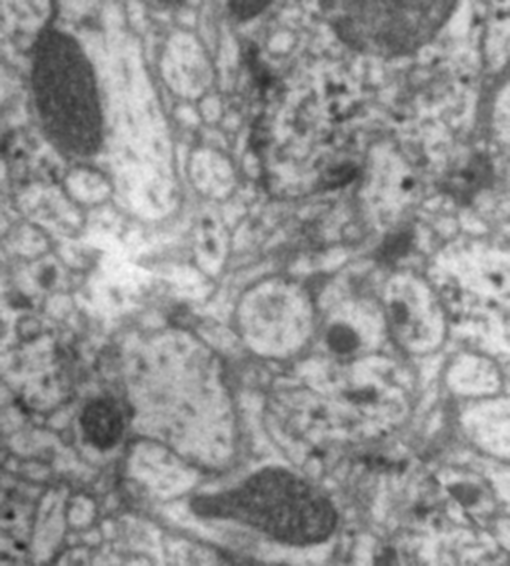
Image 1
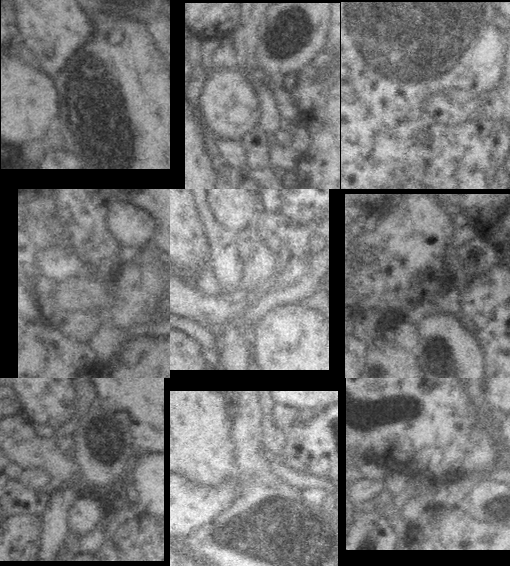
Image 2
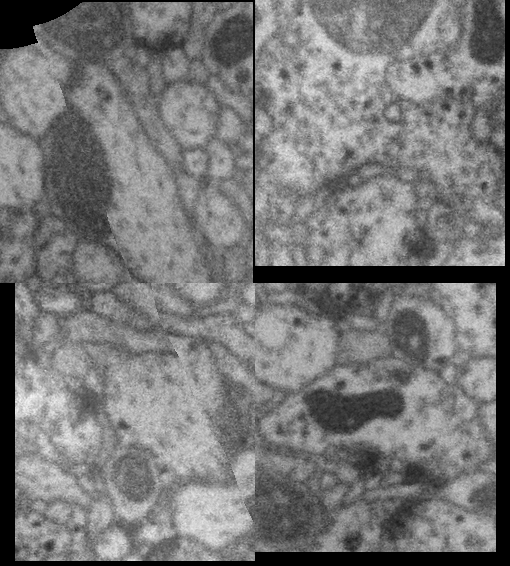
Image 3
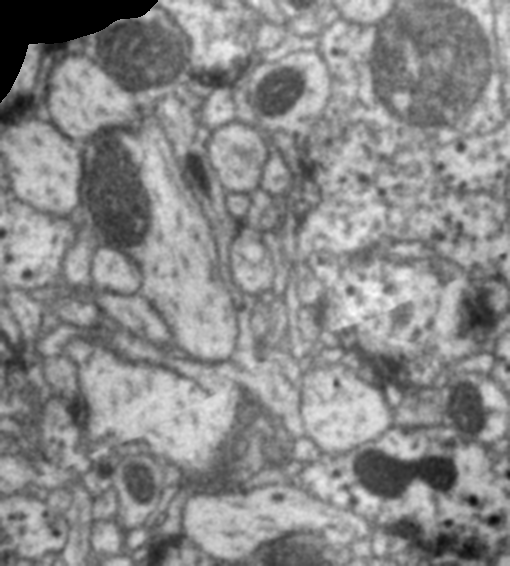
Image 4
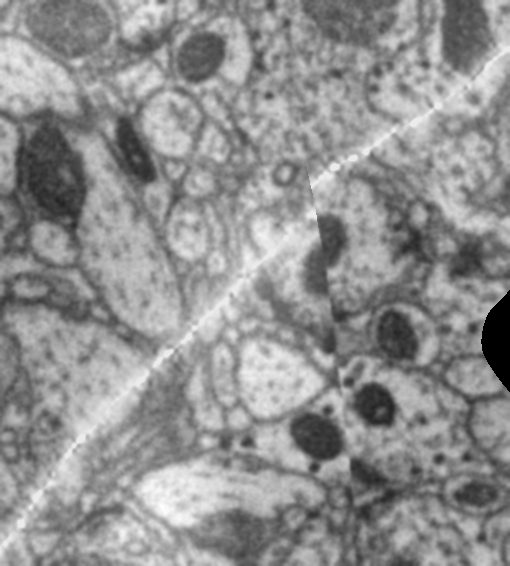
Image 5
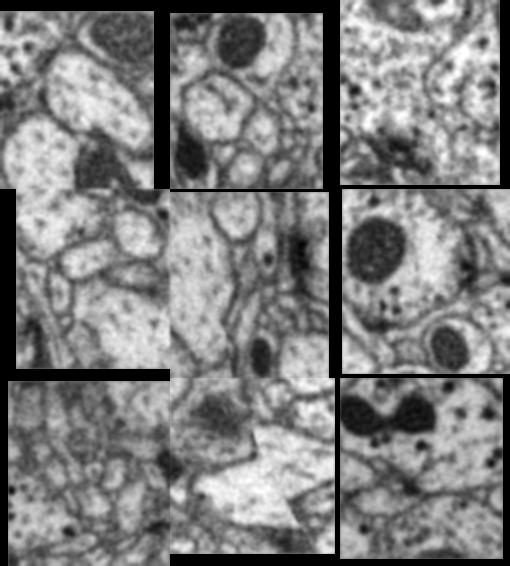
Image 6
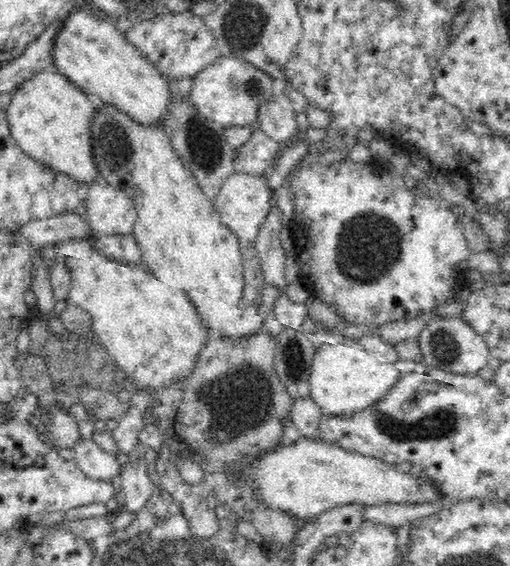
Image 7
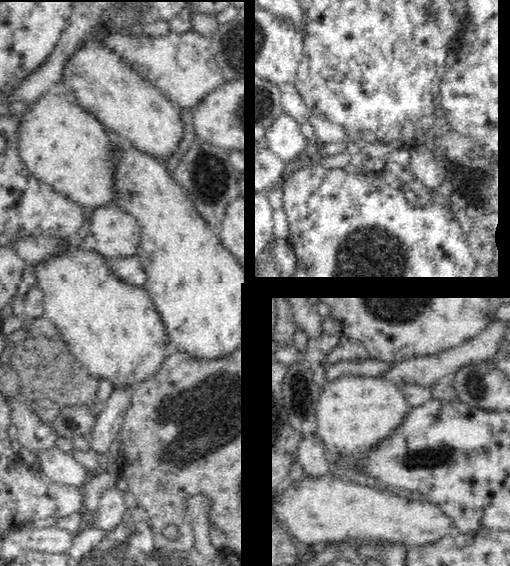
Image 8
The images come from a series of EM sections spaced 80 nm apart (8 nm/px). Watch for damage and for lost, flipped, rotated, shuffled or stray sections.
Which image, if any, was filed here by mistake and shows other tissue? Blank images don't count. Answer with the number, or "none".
none

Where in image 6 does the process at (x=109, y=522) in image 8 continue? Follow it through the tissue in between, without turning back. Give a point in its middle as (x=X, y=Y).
(x=129, y=509)

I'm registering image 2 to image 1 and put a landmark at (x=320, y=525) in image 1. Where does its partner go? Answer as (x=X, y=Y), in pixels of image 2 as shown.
(x=325, y=552)

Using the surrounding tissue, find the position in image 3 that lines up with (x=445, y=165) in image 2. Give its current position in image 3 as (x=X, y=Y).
(x=412, y=139)

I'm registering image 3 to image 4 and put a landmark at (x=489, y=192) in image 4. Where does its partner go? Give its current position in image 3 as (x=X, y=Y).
(x=448, y=103)

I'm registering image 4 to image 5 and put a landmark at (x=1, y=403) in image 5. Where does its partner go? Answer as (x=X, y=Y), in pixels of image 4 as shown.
(x=57, y=428)

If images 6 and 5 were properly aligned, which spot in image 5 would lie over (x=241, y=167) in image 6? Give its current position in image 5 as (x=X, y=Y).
(x=200, y=185)

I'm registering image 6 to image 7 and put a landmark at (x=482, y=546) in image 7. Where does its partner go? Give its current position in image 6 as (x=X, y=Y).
(x=455, y=540)

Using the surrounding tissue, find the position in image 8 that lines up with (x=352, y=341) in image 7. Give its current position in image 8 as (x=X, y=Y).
(x=379, y=377)

